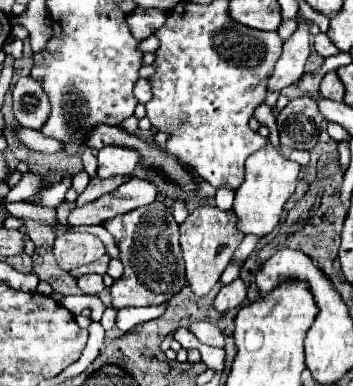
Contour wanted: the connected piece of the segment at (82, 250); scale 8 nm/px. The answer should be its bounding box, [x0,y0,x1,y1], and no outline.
[53,232,105,270]

